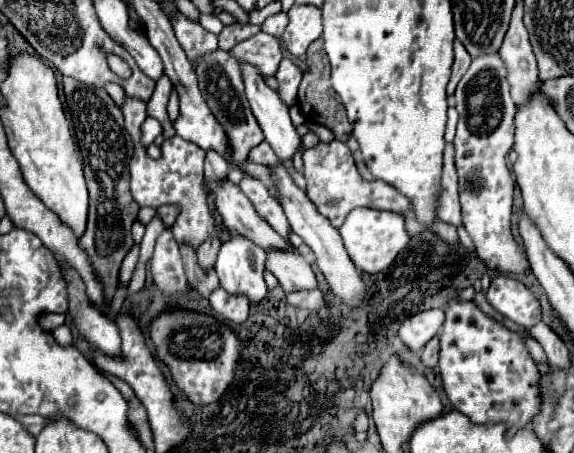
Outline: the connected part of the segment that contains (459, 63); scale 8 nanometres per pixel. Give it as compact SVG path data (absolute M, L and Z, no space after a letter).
M454 40L454 54L456 54L456 58L454 58L452 76L450 76L450 82L448 82L448 94L454 94L460 78L464 76L464 72L468 70L468 66L470 66L470 62L472 62L470 54L464 50L464 46L462 46L460 40Z

